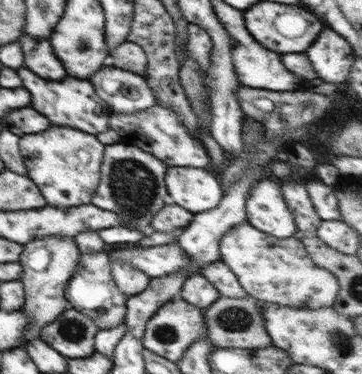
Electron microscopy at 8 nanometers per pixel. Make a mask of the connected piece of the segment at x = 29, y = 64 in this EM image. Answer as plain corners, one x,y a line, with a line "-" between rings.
23,33
17,41
20,42
23,54
25,54
25,68
29,68
37,76
49,80
63,80
67,76
63,64
53,54
54,51
48,38
38,39

